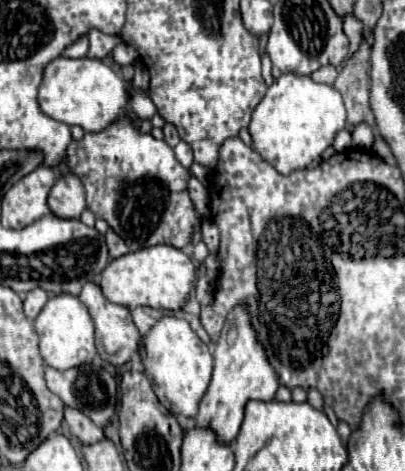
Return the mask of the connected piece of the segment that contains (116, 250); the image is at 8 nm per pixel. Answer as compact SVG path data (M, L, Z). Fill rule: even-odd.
M107 230L105 242L107 242L107 248L109 248L109 256L111 258L119 258L119 256L123 256L123 254L129 252L129 248L125 246L125 242L113 230Z

